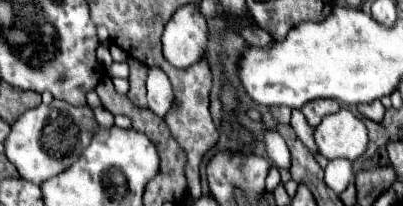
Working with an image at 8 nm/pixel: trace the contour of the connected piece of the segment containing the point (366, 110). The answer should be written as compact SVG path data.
M380 100L378 102L372 102L370 106L358 106L358 112L362 116L374 120L374 122L382 122L382 118L384 118L384 106L382 106Z

